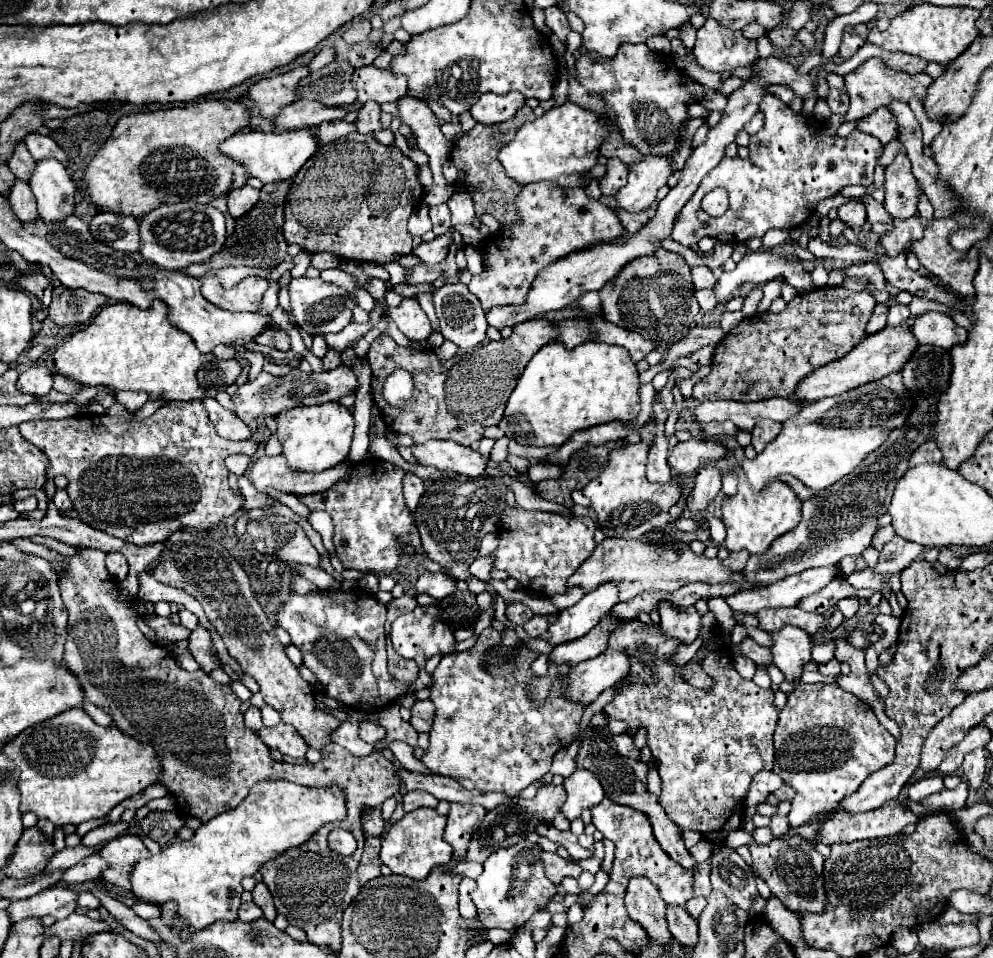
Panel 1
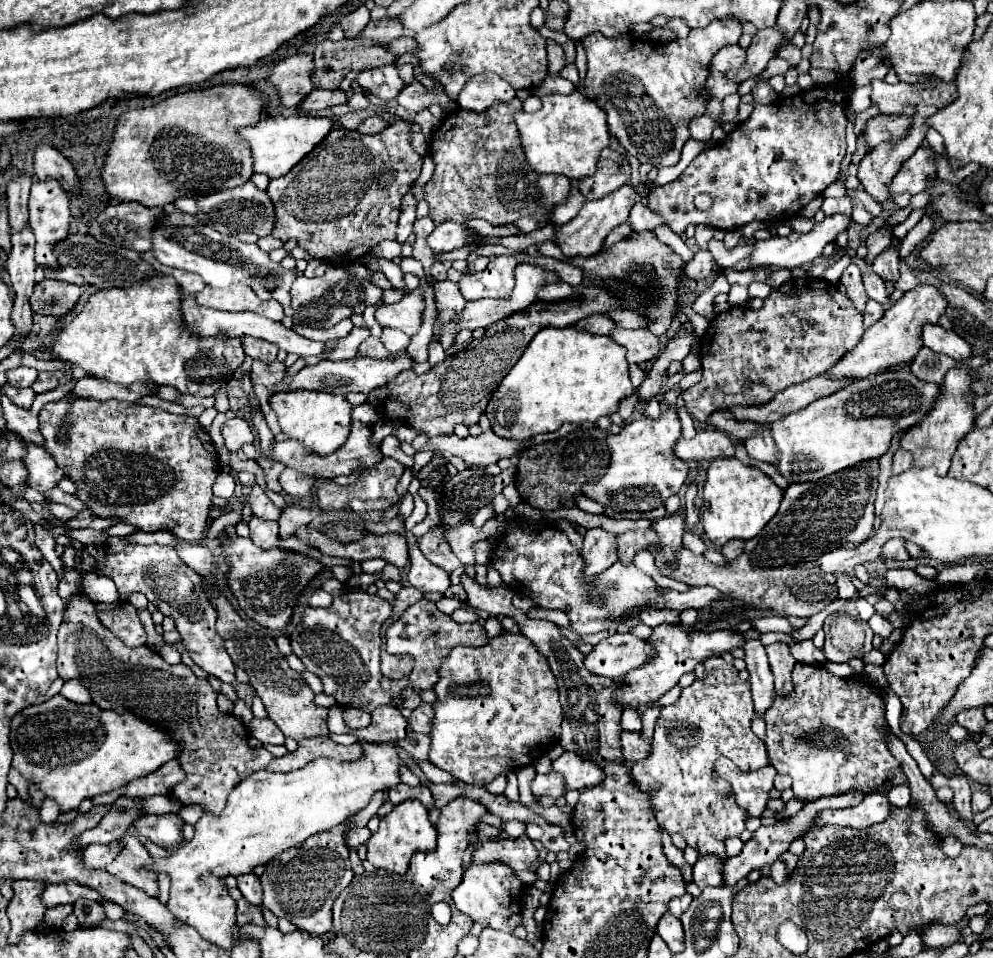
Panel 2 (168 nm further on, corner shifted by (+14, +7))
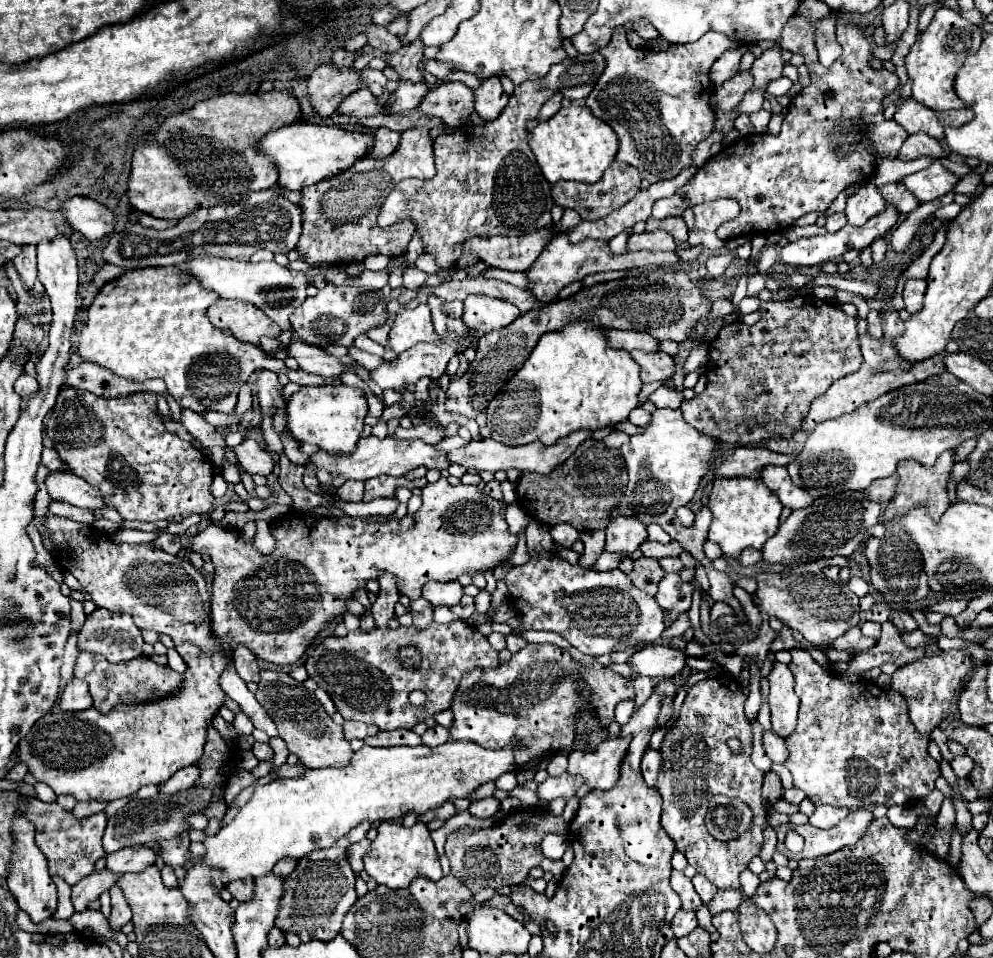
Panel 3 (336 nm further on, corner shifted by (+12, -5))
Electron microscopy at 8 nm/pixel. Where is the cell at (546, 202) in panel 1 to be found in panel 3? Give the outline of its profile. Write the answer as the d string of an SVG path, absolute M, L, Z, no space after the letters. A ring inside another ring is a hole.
M468 295L464 301L462 321L482 333L502 329L510 325L520 315L520 309L502 299L486 295Z

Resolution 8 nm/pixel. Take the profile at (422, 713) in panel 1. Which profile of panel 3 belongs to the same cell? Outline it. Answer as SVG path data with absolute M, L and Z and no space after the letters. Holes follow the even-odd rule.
M434 725L434 727L426 729L426 733L422 735L422 743L428 747L438 747L446 741L448 741L448 729L442 725Z

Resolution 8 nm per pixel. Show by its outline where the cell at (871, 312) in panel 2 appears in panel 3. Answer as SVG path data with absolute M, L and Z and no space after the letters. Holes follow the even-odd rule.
M870 311L868 313L868 331L874 333L874 337L882 337L884 335L884 331L882 331L882 319L880 319L878 311Z

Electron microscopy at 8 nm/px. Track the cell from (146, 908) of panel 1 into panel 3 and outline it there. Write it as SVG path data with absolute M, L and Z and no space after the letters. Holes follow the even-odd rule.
M106 869L100 871L100 873L92 873L90 877L84 877L82 881L78 881L74 887L72 887L72 903L74 903L74 909L76 911L84 911L88 907L88 903L94 901L110 889L112 883L116 883L118 875L114 873L108 873Z

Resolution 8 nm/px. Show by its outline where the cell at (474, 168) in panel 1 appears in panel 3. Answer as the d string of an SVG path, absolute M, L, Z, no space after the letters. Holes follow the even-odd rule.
M600 53L578 55L552 65L540 81L524 81L514 89L506 109L494 121L484 125L456 127L448 135L438 135L434 141L436 175L428 181L414 183L404 179L398 189L386 197L378 225L388 227L400 219L410 219L418 227L424 249L436 257L438 267L450 269L458 257L454 247L468 237L492 235L526 235L552 225L550 183L540 173L532 149L528 147L526 121L534 119L548 97L562 89L566 99L588 97L596 79L604 71Z

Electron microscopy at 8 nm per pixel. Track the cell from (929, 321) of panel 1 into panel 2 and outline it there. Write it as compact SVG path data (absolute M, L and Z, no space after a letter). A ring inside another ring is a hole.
M926 325L922 339L924 345L934 353L942 353L958 361L972 357L970 345L956 331L944 331L940 325Z

